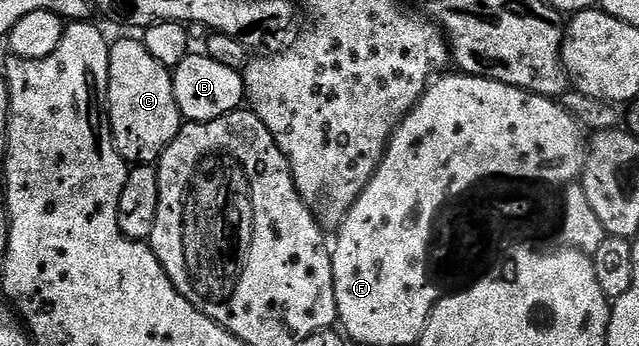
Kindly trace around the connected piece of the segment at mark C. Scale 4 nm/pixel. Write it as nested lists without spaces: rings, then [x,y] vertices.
[[[141,39],[113,41],[110,44],[104,100],[108,105],[110,137],[114,139],[122,159],[130,166],[157,165],[184,123],[182,111],[176,106],[171,69],[156,62]]]

